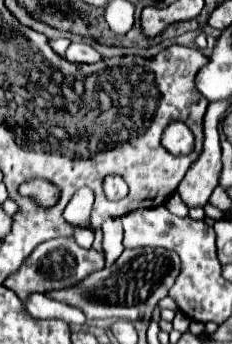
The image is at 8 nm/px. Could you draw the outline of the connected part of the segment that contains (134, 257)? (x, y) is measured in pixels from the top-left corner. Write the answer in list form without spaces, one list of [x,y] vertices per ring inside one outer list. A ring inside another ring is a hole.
[[[163,247],[125,249],[113,267],[89,275],[81,285],[73,289],[47,293],[47,297],[81,309],[87,315],[87,319],[115,317],[129,321],[149,321],[157,303],[163,297],[167,297],[167,291],[173,287],[179,271],[181,271],[181,261],[175,251]],[[129,289],[131,289],[131,303],[129,303]]]

